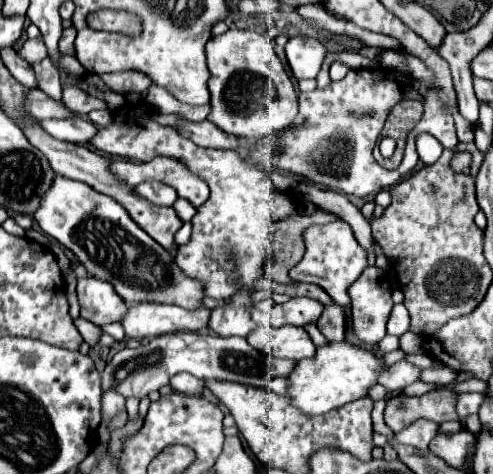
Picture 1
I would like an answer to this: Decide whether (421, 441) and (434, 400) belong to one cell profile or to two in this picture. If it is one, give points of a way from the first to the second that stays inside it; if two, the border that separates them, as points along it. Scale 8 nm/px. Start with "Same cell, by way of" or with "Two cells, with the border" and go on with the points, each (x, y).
Two cells, with the border (394, 434), (401, 432), (404, 428), (410, 426), (412, 422), (419, 419), (433, 420), (433, 423), (440, 423), (441, 425)

